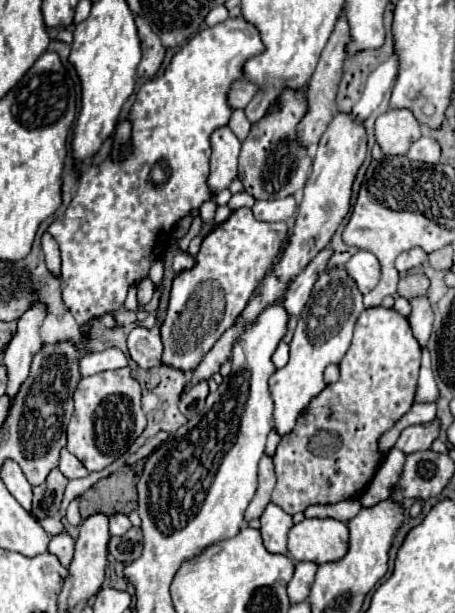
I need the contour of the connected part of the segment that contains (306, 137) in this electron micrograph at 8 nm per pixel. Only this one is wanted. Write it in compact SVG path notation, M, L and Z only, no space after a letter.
M340 16L338 22L336 22L336 28L326 44L326 48L322 50L320 54L320 62L306 86L306 114L304 118L298 122L296 130L298 130L298 142L302 148L310 148L312 144L316 146L320 136L324 134L326 126L330 124L330 118L332 118L332 104L334 104L334 98L336 98L336 88L338 88L338 82L342 78L342 68L344 68L344 60L346 60L346 42L350 40L348 36L348 24L346 24L346 18Z

